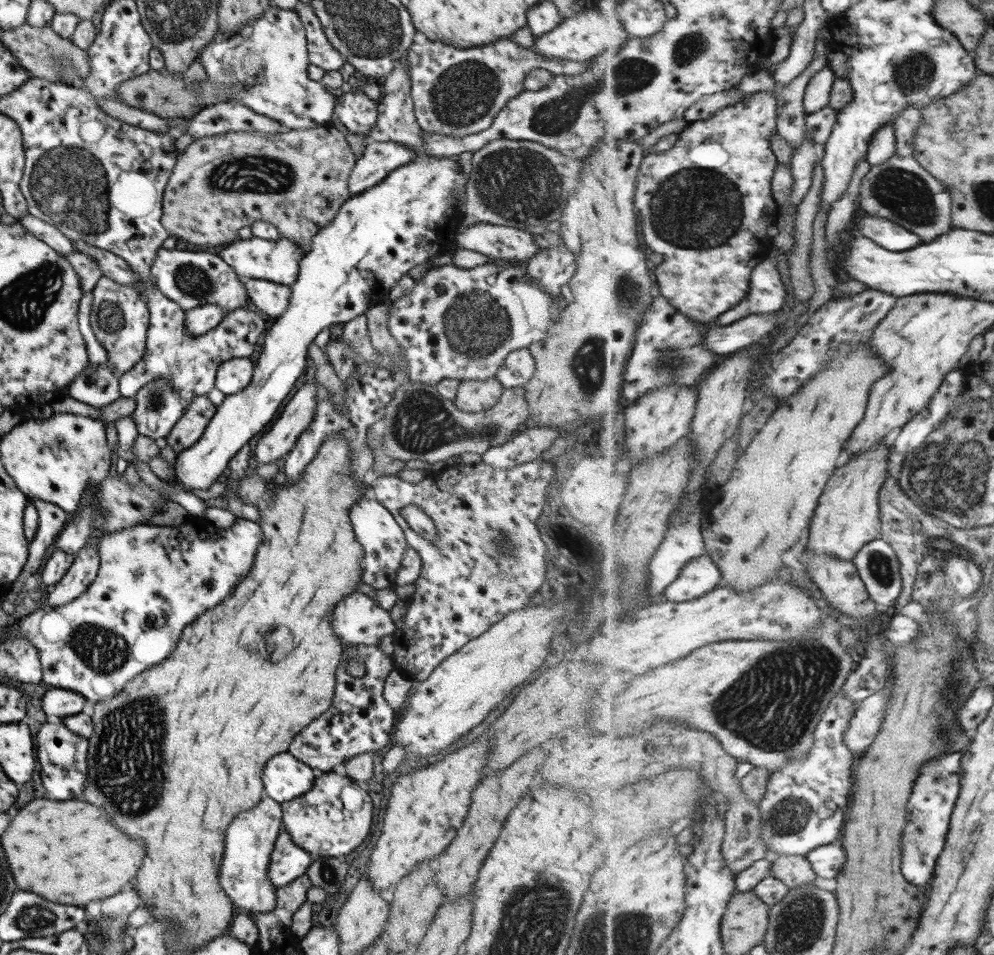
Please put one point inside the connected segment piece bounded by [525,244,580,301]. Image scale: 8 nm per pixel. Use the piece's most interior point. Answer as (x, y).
(550, 267)

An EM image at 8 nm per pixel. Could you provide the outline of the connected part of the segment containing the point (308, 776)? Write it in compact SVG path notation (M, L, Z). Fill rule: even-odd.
M285 751L266 760L260 777L264 795L280 803L305 794L313 784L316 771Z

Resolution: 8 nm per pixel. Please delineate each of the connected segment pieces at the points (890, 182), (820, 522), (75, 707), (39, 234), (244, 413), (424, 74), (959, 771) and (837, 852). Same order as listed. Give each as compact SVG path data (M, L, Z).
M911 103L902 110L894 122L897 152L883 166L873 167L860 186L860 208L879 215L918 234L924 242L932 241L955 229L952 221L952 194L939 178L935 178L917 161L914 140L916 128L922 123L922 111Z
M887 441L868 451L855 453L844 459L844 463L840 463L828 480L820 505L812 517L812 524L807 533L808 545L812 551L826 554L827 558L836 556L853 561L868 542L881 538L880 492L889 477L887 468L890 456L892 448L890 441Z
M57 687L47 689L40 698L40 706L45 715L58 716L81 713L83 703L86 700L72 690L65 690Z
M25 212L16 221L26 230L30 232L35 238L50 246L55 252L61 255L67 253L77 252L74 248L75 243L69 240L61 231L57 230L54 226L39 220Z
M419 156L392 170L371 188L350 196L335 216L312 236L310 248L298 262L296 279L289 286L287 308L279 318L270 321L271 326L263 333L261 353L253 365L249 385L236 394L225 396L197 442L176 454L172 463L175 482L169 483L175 491L187 493L207 490L212 482L225 476L229 459L275 416L281 402L291 392L291 387L303 374L306 348L320 330L349 322L371 305L386 301L387 293L403 274L407 274L413 266L428 262L432 256L448 250L457 231L456 223L461 220L459 210L466 198L466 177L453 157Z
M512 36L498 38L496 41L465 49L450 47L439 41L411 43L406 50L410 95L416 123L421 131L439 133L445 136L464 137L479 133L492 123L493 117L506 105L506 102L522 91L522 82L529 71L543 69L551 75L576 75L585 67L586 61L546 59L531 48L517 45Z
M954 752L944 754L930 760L922 768L917 784L912 791L909 801L908 824L904 828L901 848L903 848L902 873L908 882L924 890L932 888L935 870L944 853L949 832L951 831L952 814L956 809L956 802L960 798L965 769L962 758L964 754Z
M835 842L826 846L817 848L810 854L807 859L812 863L812 868L817 876L823 879L837 878L837 874L843 870L847 864L847 853L841 842Z

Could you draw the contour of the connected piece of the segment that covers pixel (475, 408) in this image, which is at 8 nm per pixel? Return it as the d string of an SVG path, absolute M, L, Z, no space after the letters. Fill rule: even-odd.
M495 378L485 381L458 382L453 404L466 413L481 413L499 401L503 386Z

